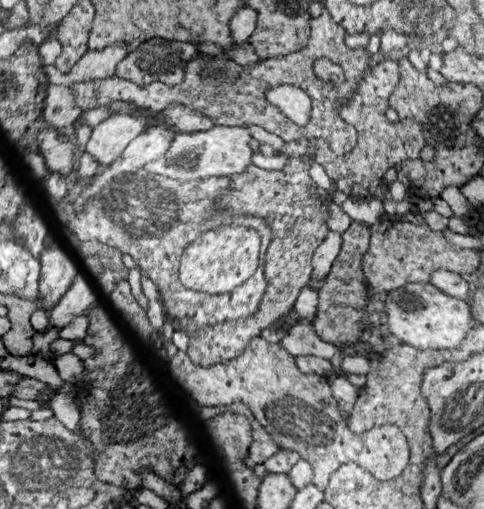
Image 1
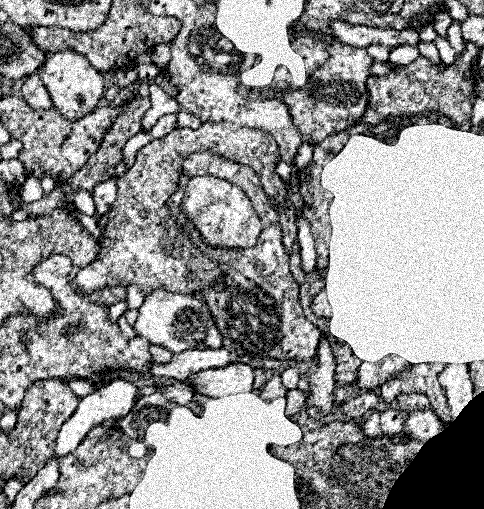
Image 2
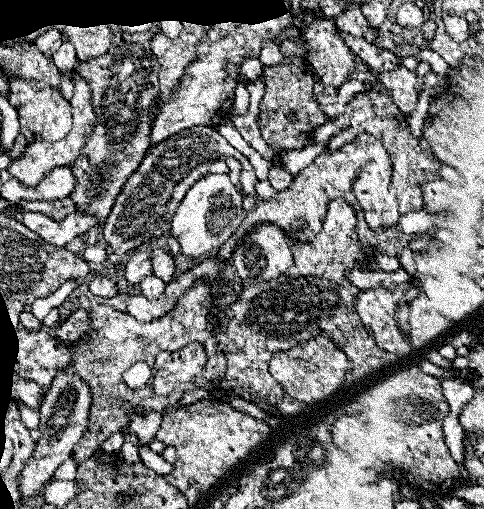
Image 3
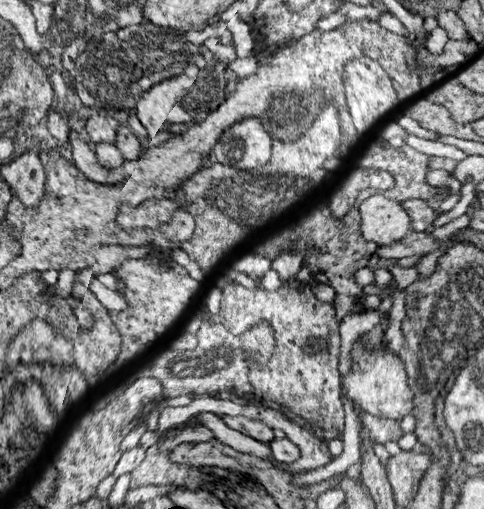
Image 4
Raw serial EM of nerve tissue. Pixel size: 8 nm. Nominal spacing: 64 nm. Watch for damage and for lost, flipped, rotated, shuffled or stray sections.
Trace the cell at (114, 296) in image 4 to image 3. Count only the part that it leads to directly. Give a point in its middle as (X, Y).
(156, 462)

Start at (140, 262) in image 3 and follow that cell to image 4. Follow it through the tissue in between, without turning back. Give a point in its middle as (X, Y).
(103, 128)

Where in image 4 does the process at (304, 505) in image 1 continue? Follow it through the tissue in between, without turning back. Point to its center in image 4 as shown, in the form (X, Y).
(285, 450)

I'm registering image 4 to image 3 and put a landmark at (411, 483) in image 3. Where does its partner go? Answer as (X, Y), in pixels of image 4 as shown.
(301, 422)

